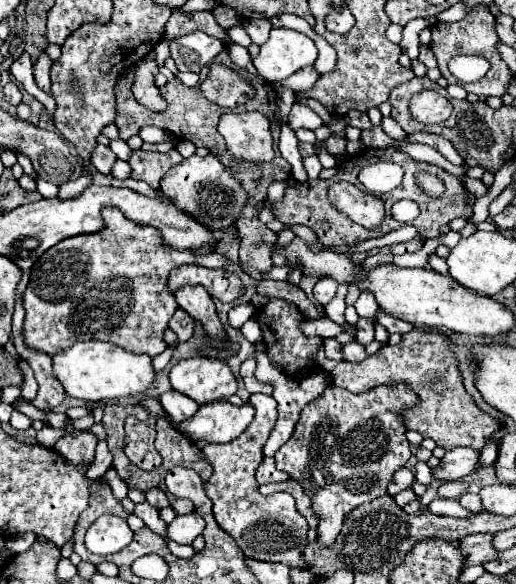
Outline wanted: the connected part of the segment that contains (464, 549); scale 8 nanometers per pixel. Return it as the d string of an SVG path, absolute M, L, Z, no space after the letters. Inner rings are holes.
M483 533L483 535L467 535L461 543L459 549L467 557L467 565L481 565L485 561L497 559L499 551L493 547L493 533Z

